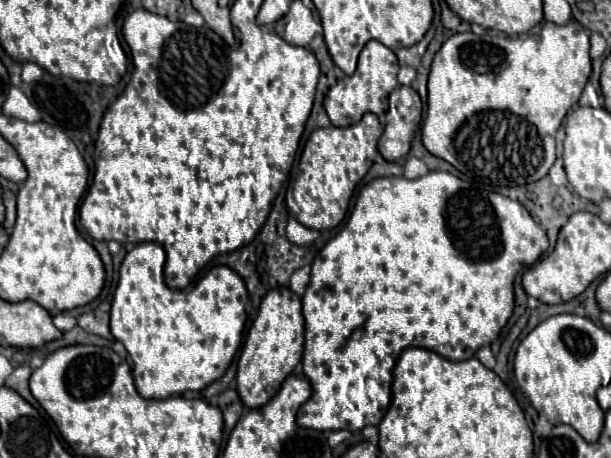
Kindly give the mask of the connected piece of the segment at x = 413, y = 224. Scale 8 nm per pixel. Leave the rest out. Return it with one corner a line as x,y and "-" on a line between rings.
427,172
421,178
407,180
403,176
391,176
391,178
375,178
369,184
361,188
355,200
355,208
345,224
345,228
331,238
319,256
311,264
311,280
301,296
301,308
305,318
305,350
303,350
303,372
313,388
311,398
297,410
297,424
303,428
313,428
321,432
329,430
361,430
367,424
377,426
381,418
385,416
391,400
391,382
393,382
393,364
397,362
397,356
409,348
409,346
421,346
427,350
433,350
441,354
447,360
467,360
473,358
475,352
481,346
489,346
501,328
507,324
509,316
513,314
513,278
515,274
531,266
539,260
539,256
547,250
547,234
545,230
531,218
531,214
525,210
523,204
517,200
511,200
507,196
501,196
497,192
479,192
473,190
473,184
463,182
461,178
449,174
449,172

